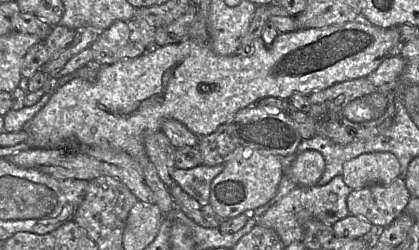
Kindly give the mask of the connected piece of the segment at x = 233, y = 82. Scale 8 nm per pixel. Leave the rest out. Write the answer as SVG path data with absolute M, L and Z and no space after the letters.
M364 18L324 28L279 33L270 45L265 44L262 37L258 37L254 40L252 53L248 56L219 56L213 52L210 45L199 45L185 38L175 44L154 46L136 58L102 65L95 80L70 80L54 90L45 106L22 130L35 140L39 148L67 147L69 142L75 141L129 154L141 165L145 183L153 192L156 205L164 217L167 217L176 206L144 146L145 134L161 131L161 124L165 119L176 119L199 137L204 137L227 123L240 109L255 104L262 98L289 99L294 94L309 95L340 82L367 77L385 59L399 55L401 46L397 27L377 27Z

